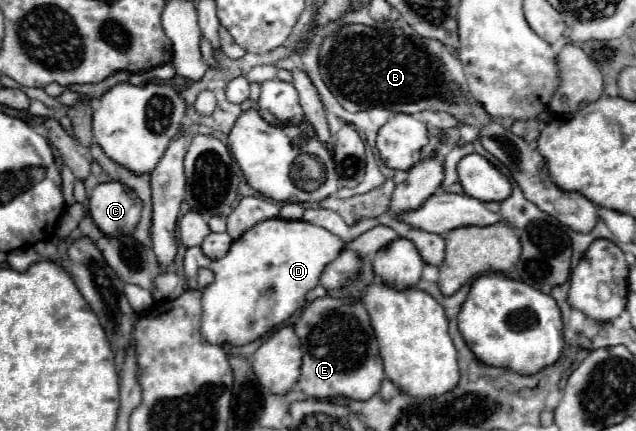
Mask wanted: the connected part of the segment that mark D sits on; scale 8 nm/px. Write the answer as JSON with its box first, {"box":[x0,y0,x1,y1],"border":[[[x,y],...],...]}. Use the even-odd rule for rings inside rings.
{"box":[184,220,344,346],"border":[[[264,220],[244,232],[238,240],[232,242],[232,248],[228,254],[220,260],[210,260],[202,254],[200,248],[188,248],[184,254],[184,276],[188,280],[190,290],[198,288],[196,284],[196,272],[198,268],[206,266],[214,270],[216,280],[202,292],[202,336],[210,344],[230,344],[230,346],[244,346],[250,344],[264,334],[268,334],[274,326],[286,322],[296,310],[302,310],[306,306],[306,294],[320,284],[320,276],[324,268],[340,256],[344,250],[344,242],[328,232],[326,228],[308,224],[304,220]]]}

